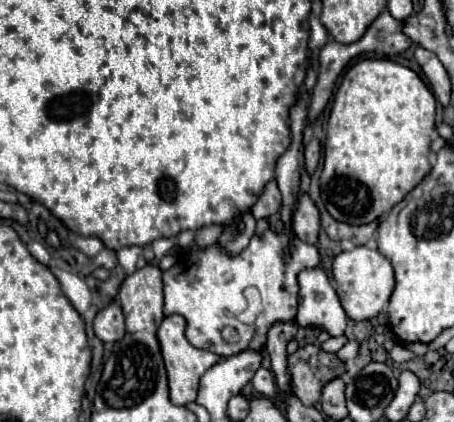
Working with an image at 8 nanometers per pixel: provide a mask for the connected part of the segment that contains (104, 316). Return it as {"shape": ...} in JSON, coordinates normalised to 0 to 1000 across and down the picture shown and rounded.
{"shape":[[[249,713],[236,732],[214,742],[214,751],[205,761],[205,780],[209,780],[209,794],[227,813],[253,813],[253,808],[271,803],[275,765],[271,765],[271,742],[267,742],[258,713]]]}

